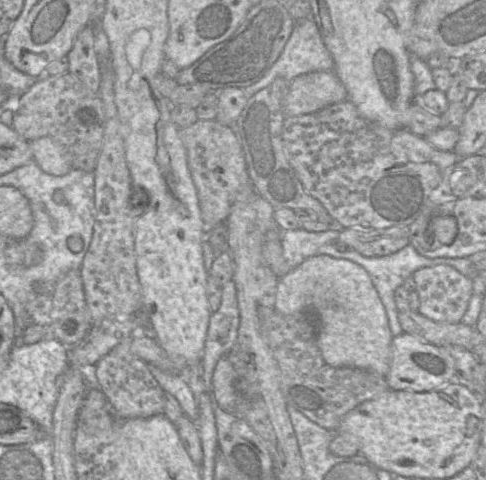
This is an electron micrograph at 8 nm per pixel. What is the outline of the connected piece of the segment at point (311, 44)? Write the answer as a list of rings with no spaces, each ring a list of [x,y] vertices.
[[[312,17],[304,18],[295,21],[293,31],[276,62],[261,79],[244,88],[244,93],[247,98],[250,98],[262,89],[268,88],[276,78],[283,78],[287,82],[291,82],[294,78],[303,74],[316,71],[333,71],[333,69],[332,55],[322,40],[317,24]]]

